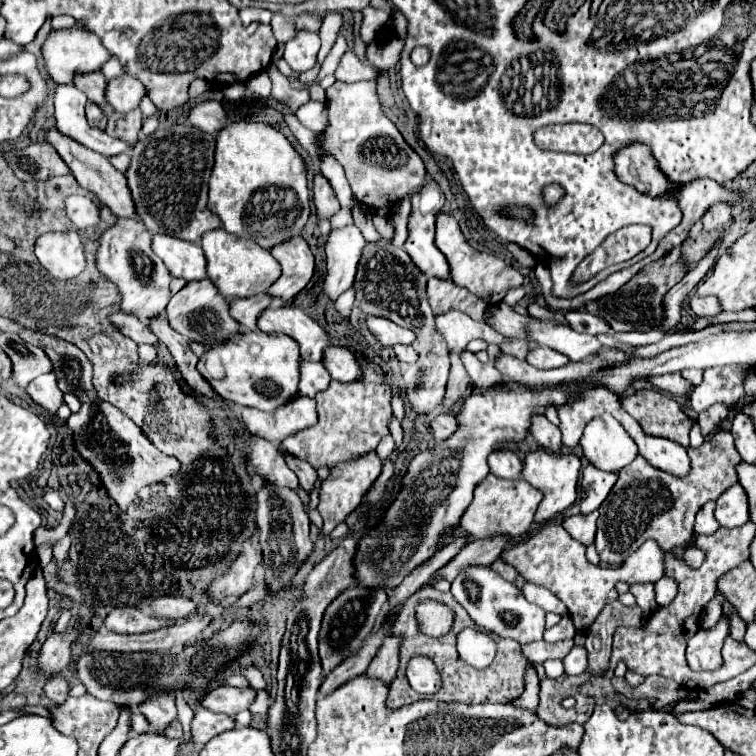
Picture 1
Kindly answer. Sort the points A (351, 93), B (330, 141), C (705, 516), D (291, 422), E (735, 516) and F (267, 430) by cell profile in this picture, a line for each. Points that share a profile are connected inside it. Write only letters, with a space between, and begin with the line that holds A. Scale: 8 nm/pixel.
A B
C
D F
E

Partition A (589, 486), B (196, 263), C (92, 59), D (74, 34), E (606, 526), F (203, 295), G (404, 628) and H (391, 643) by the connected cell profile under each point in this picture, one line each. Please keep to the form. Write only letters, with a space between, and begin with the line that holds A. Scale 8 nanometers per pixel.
A
B
C D
E
F
G
H

